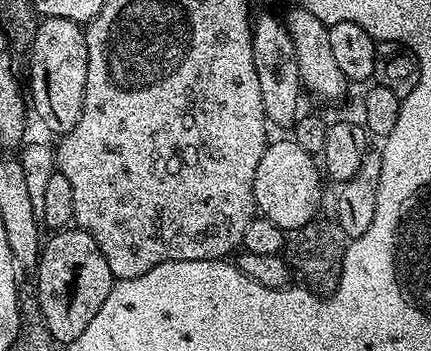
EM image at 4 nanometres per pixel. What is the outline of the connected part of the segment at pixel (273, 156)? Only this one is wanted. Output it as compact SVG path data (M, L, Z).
M285 137L277 141L269 142L268 148L262 153L262 161L258 161L258 173L254 173L254 197L256 198L256 210L261 216L270 221L274 221L274 225L278 225L285 233L291 233L299 229L302 225L306 225L311 219L317 218L320 209L320 195L322 190L322 171L318 166L317 160L310 153L306 153L306 149L302 149L302 145L298 145L296 140L291 137Z

